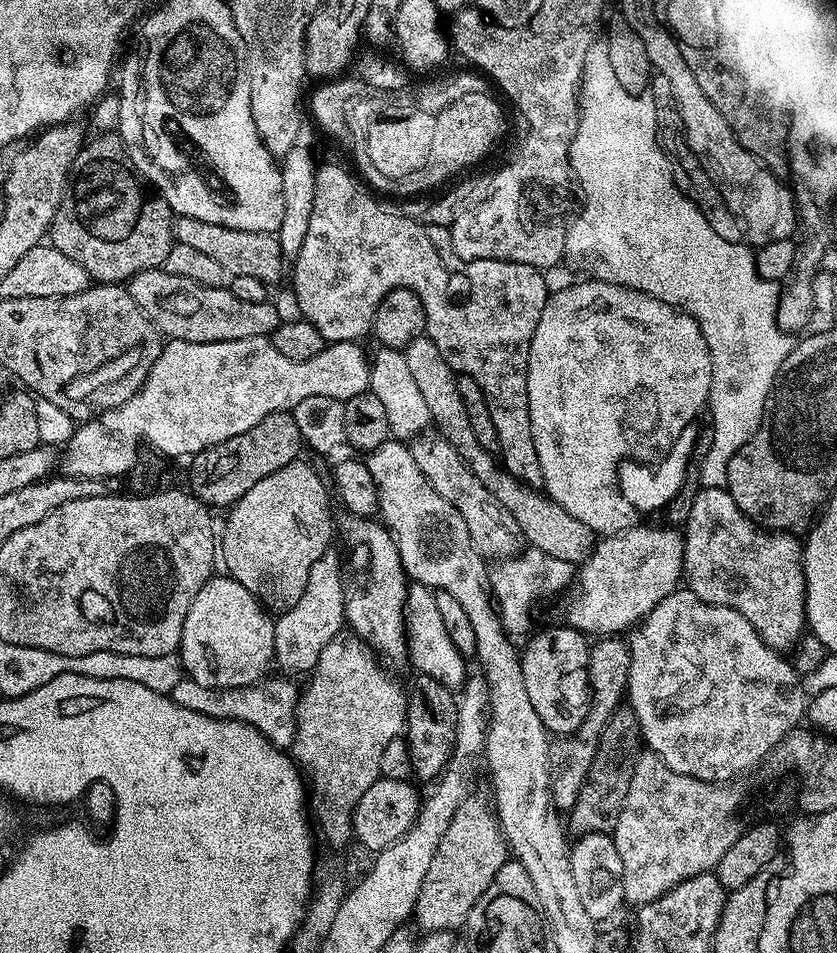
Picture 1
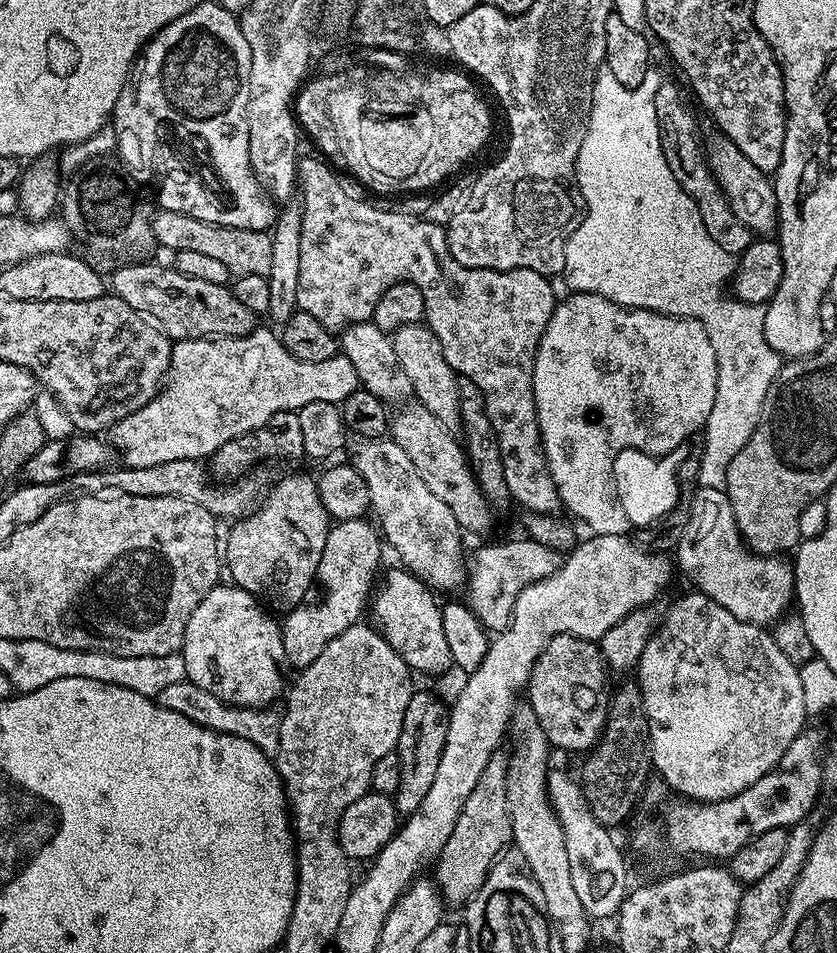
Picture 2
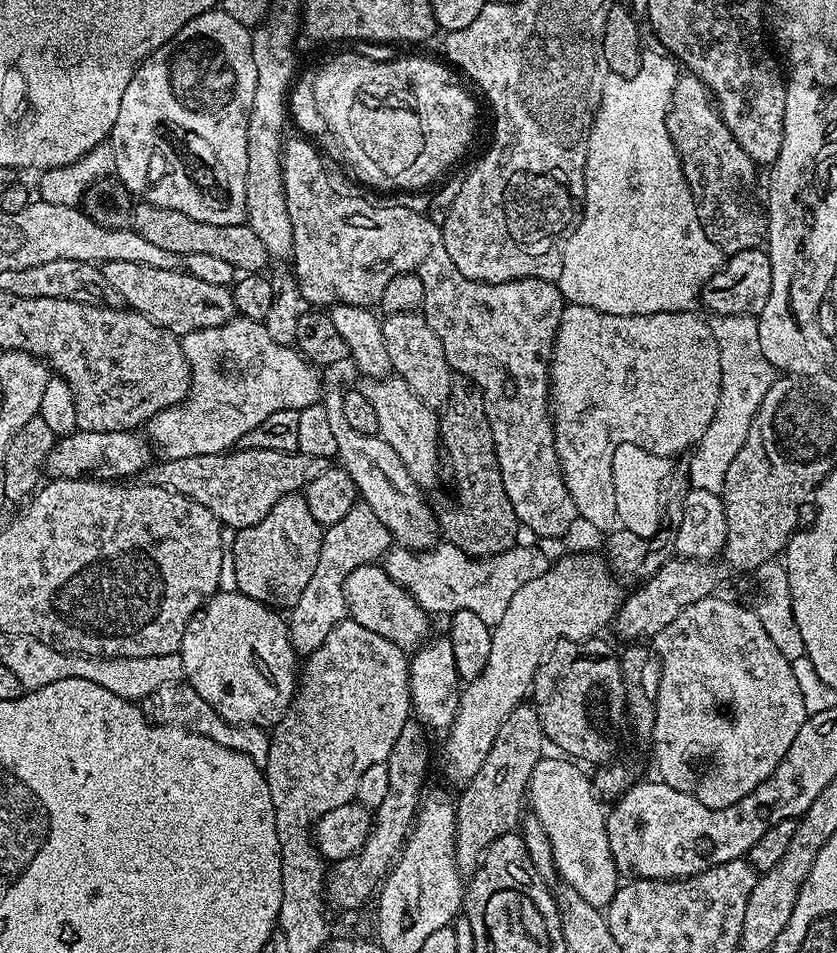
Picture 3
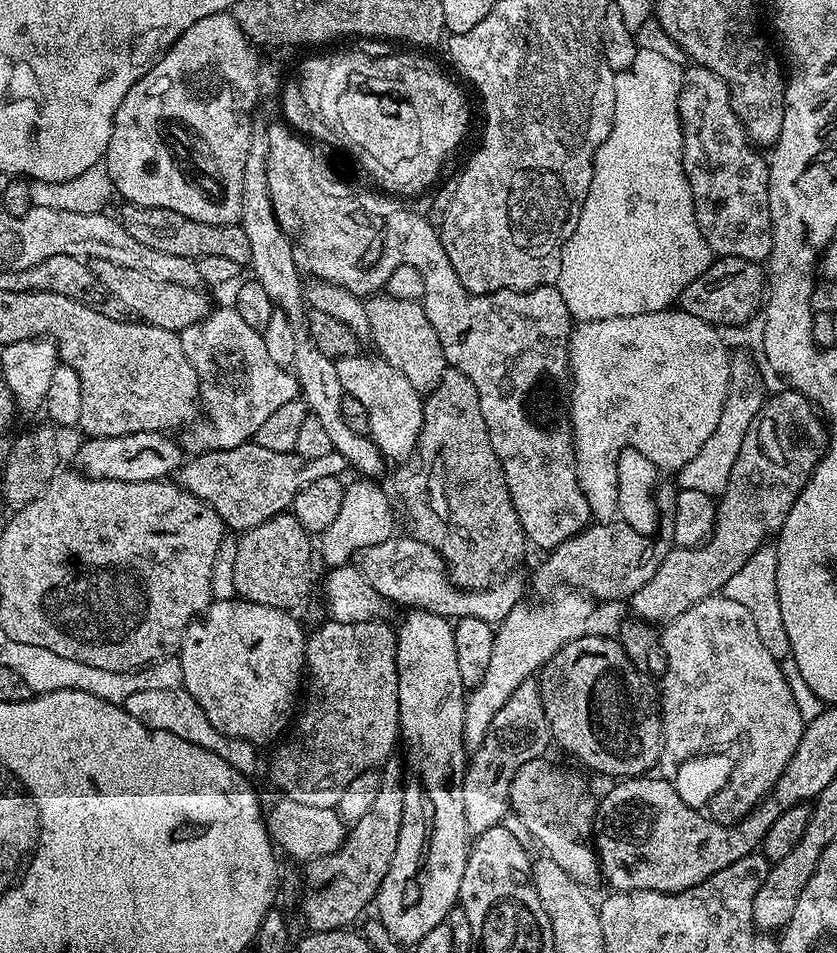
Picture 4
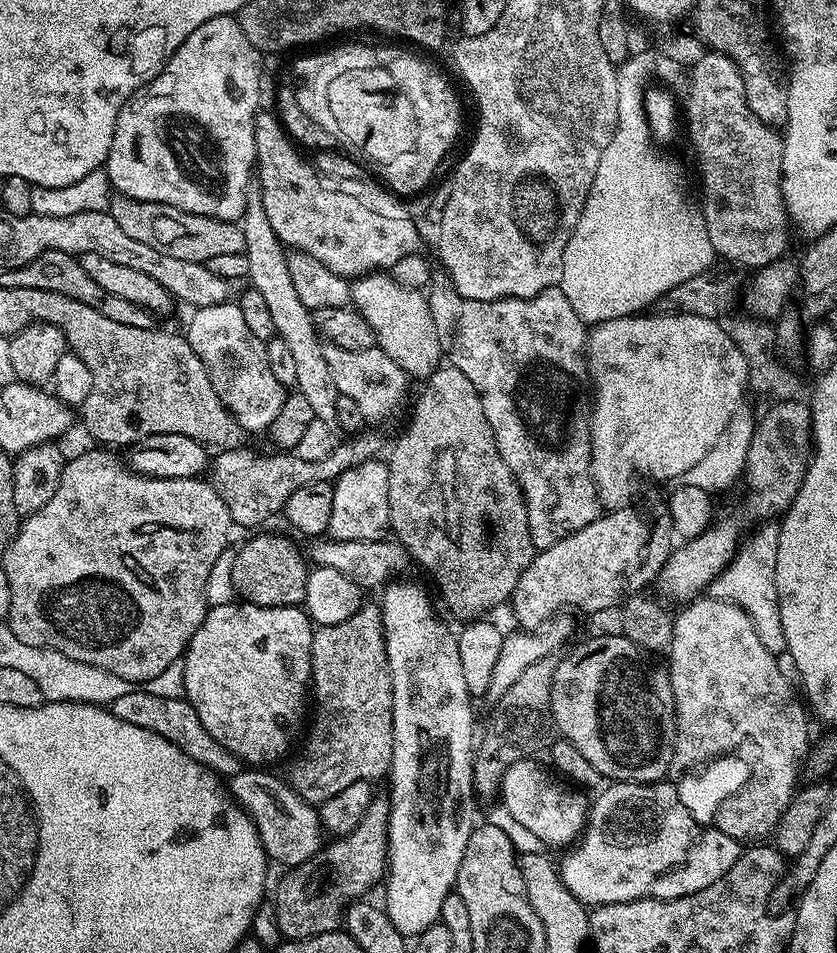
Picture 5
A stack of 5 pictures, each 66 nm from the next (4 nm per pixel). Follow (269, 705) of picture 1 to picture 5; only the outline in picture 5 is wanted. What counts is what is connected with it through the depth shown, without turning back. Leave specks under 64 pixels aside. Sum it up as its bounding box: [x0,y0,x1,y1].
[110,690,242,778]

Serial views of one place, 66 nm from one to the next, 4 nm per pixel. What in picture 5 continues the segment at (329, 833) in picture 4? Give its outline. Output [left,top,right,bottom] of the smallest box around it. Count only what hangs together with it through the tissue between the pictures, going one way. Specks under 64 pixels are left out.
[230,770,322,869]

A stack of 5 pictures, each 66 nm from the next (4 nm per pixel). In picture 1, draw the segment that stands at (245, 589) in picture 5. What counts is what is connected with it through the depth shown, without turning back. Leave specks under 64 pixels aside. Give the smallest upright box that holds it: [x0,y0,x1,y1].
[218,458,333,614]

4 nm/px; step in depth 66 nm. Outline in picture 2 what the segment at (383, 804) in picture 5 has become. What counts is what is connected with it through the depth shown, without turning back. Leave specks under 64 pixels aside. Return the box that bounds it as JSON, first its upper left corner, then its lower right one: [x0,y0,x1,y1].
[394,691,448,814]

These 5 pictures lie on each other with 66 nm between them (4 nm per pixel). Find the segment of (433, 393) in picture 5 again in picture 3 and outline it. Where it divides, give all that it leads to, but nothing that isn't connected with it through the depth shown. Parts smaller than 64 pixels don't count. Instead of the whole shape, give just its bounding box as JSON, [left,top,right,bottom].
[439,374,522,558]

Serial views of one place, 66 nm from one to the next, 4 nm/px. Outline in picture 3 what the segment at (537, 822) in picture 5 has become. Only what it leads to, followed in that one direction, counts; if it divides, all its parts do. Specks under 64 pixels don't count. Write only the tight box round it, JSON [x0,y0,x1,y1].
[527,754,622,909]

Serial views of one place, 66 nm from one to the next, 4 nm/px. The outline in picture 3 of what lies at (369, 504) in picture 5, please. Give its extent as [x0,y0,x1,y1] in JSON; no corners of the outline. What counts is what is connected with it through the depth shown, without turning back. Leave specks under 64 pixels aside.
[286,502,393,657]

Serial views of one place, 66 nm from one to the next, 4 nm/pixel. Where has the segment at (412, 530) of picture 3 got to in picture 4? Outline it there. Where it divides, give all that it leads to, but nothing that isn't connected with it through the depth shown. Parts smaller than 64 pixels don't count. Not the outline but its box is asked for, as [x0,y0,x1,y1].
[290,338,385,478]

